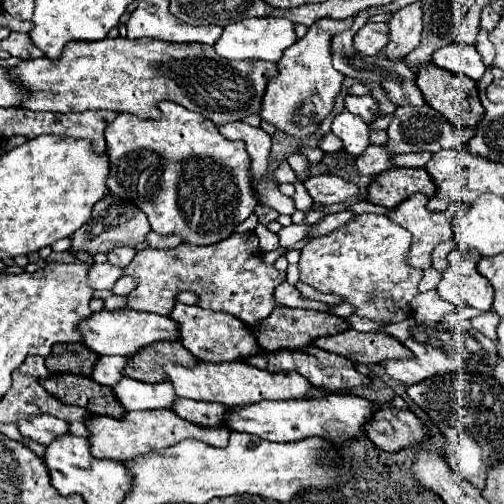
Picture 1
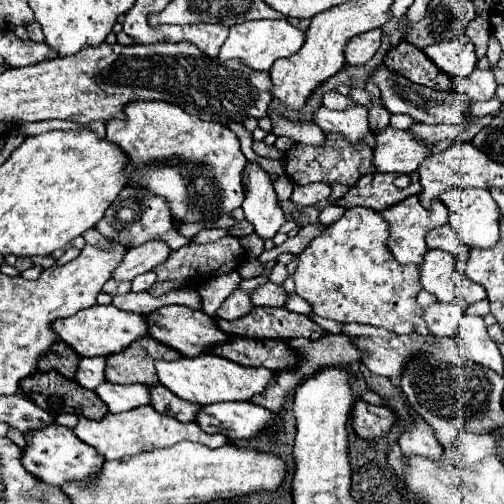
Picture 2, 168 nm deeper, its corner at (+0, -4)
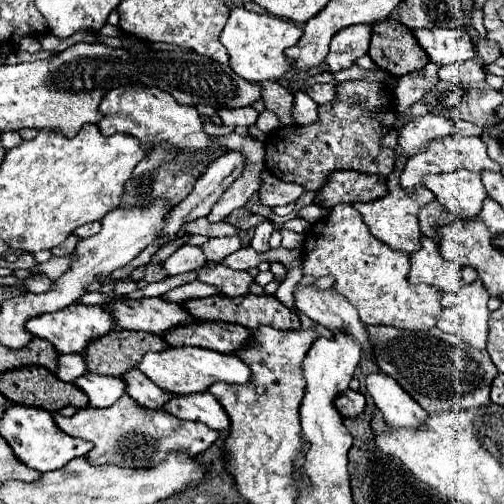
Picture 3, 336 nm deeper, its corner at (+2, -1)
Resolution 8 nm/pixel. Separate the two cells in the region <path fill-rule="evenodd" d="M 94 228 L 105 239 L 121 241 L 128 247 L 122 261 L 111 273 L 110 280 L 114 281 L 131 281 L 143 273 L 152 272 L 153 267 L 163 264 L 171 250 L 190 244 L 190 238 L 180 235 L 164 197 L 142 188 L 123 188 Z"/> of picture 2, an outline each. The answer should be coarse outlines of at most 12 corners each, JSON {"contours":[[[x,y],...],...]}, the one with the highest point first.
{"contours":[[[123,188],[94,228],[128,248],[180,235],[164,197]],[[156,239],[128,248],[110,280],[131,281],[163,264],[171,250]]]}

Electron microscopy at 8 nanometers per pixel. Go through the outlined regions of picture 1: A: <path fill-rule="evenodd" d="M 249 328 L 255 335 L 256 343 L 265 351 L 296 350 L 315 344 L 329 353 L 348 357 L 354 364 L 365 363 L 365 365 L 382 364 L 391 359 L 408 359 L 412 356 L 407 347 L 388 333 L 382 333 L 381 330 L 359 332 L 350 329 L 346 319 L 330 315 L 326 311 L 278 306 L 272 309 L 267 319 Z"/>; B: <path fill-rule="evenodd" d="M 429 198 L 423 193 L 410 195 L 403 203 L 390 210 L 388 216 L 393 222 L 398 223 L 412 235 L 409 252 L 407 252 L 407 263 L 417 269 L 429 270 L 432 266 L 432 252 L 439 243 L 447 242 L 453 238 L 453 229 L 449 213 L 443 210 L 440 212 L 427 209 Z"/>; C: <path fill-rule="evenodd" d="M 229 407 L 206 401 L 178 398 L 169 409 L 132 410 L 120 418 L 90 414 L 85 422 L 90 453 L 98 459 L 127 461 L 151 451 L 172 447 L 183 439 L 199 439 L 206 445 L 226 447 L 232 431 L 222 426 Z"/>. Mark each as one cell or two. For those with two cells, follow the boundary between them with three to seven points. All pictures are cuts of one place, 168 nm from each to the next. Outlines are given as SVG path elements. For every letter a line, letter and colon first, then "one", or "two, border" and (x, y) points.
A: two, border (349, 329), (347, 328), (335, 334), (319, 336), (313, 343)
B: one
C: two, border (169, 408), (191, 422), (204, 426), (221, 426)

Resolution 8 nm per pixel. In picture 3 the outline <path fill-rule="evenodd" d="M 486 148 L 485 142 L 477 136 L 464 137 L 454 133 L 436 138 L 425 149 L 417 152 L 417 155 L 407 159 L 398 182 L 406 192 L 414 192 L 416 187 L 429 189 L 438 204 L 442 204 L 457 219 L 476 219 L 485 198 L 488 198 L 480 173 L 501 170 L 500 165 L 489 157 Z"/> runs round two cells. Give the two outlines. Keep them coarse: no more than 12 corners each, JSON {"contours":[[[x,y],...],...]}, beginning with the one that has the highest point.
{"contours":[[[454,133],[410,156],[398,182],[406,192],[425,175],[500,172],[477,136]],[[464,168],[425,175],[457,219],[476,219],[488,198],[480,173]]]}

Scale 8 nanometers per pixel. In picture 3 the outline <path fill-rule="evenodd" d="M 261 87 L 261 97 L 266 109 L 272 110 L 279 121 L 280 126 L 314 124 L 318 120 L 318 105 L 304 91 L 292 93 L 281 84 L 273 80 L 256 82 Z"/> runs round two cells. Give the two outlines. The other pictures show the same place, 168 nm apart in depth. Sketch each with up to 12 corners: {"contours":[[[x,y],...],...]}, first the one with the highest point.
{"contours":[[[273,80],[256,82],[280,126],[293,124],[293,97]],[[295,91],[291,117],[299,125],[318,120],[318,105]]]}

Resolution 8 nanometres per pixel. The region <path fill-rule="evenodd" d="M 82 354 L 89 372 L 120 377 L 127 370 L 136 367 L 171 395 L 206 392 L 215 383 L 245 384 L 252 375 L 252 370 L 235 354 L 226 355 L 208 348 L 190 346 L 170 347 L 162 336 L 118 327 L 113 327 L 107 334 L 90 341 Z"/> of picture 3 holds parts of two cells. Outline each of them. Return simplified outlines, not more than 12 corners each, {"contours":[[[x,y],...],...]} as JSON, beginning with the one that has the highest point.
{"contours":[[[113,327],[82,354],[89,372],[120,377],[162,336]],[[169,347],[136,368],[171,395],[245,384],[235,354]]]}

